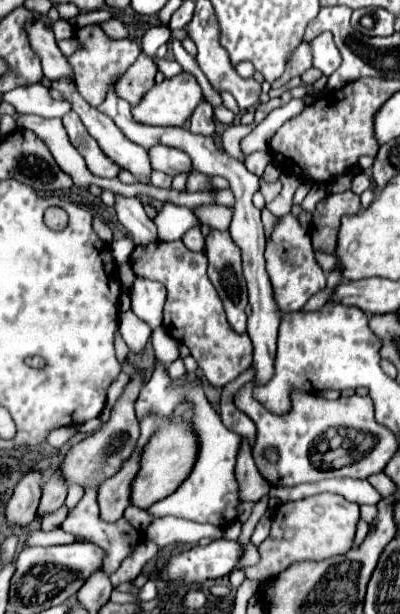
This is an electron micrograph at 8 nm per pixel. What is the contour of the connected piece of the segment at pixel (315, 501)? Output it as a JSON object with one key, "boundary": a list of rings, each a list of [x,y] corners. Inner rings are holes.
{"boundary":[[[330,492],[282,504],[274,512],[270,536],[258,546],[262,556],[260,562],[258,565],[243,568],[246,578],[260,582],[264,578],[278,576],[294,562],[324,560],[348,552],[354,542],[358,518],[360,518],[358,504],[348,502],[344,496],[330,494]]]}

